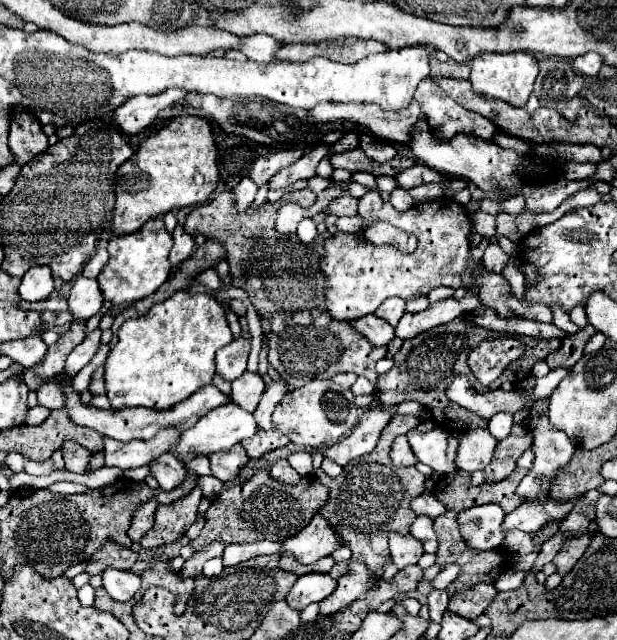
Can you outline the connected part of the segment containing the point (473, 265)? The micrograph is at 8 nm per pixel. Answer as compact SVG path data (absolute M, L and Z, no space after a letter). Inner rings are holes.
M368 191L359 199L358 214L388 221L398 229L412 231L418 237L414 253L404 255L394 245L370 245L368 241L356 243L354 235L332 235L324 243L324 255L320 257L320 269L326 275L326 297L328 313L338 321L356 321L370 315L388 297L402 297L404 301L426 297L432 289L446 285L452 289L476 291L482 305L492 307L500 317L518 317L508 309L512 287L504 275L488 273L478 269L478 261L470 255L470 233L472 221L468 209L456 203L452 197L438 197L426 203L414 205L410 211L400 213L390 203L384 203L378 191ZM466 271L472 271L472 285L464 285Z

